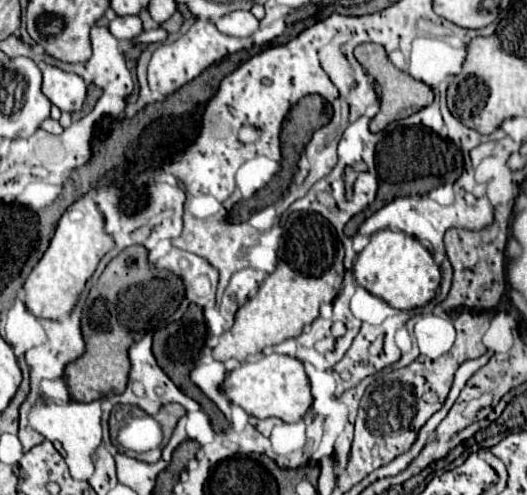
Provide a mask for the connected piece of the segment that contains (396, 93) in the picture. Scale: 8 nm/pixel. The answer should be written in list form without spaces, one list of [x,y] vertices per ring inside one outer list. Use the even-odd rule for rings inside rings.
[[[363,43],[355,49],[355,59],[361,63],[365,73],[371,75],[375,79],[375,83],[381,87],[381,109],[371,119],[371,125],[369,125],[369,129],[373,133],[383,131],[389,123],[393,123],[397,119],[405,119],[405,117],[421,111],[429,103],[433,103],[433,91],[425,83],[421,83],[421,81],[413,79],[411,75],[407,75],[407,73],[399,71],[397,67],[393,67],[393,63],[389,63],[385,47],[381,47],[377,43]]]

